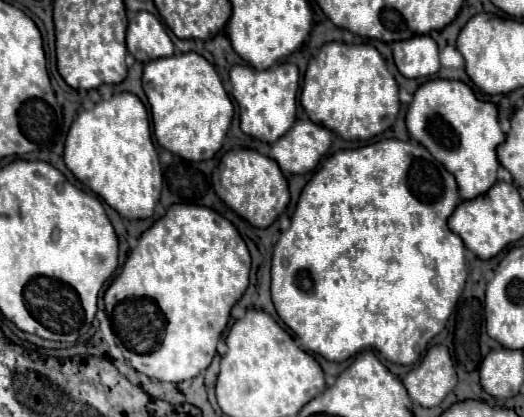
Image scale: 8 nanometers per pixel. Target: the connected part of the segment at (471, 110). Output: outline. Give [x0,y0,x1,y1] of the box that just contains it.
[405,80,505,200]

